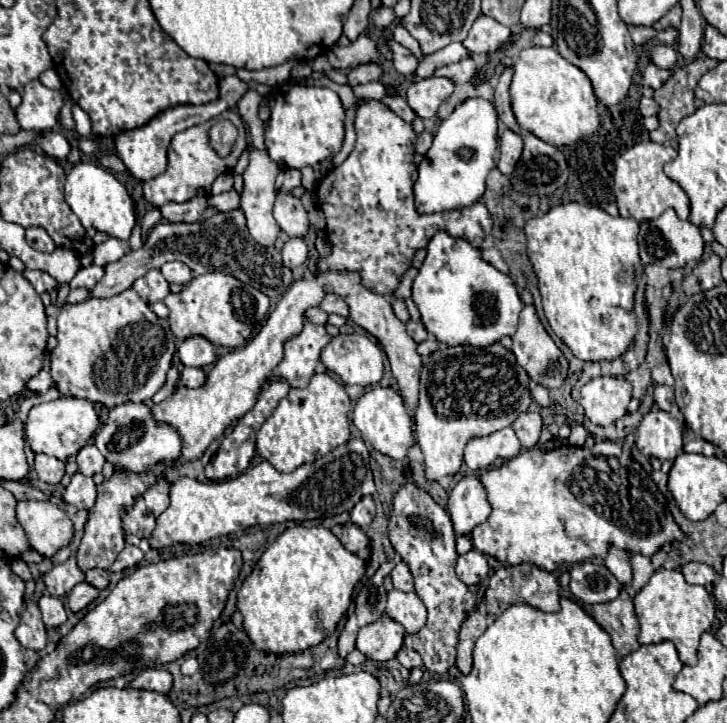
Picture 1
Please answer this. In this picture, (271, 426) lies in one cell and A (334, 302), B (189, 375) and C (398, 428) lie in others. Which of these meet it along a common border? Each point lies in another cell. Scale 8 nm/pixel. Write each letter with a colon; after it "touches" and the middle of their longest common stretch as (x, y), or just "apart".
A: apart
B: apart
C: touches (350, 412)

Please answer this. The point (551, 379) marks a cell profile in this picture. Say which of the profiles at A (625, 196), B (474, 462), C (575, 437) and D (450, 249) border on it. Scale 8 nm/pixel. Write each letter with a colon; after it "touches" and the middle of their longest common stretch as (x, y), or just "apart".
A: apart
B: apart
C: apart
D: touches (518, 321)

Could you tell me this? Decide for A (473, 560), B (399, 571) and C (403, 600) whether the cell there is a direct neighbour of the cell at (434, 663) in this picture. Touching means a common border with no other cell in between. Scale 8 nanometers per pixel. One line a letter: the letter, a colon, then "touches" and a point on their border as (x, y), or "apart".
A: touches (457, 575)
B: touches (409, 572)
C: touches (426, 614)

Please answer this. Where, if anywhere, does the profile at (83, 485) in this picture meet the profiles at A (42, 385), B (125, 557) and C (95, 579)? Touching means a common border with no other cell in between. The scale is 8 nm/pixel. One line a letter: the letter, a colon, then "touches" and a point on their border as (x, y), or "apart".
A: apart
B: apart
C: apart

